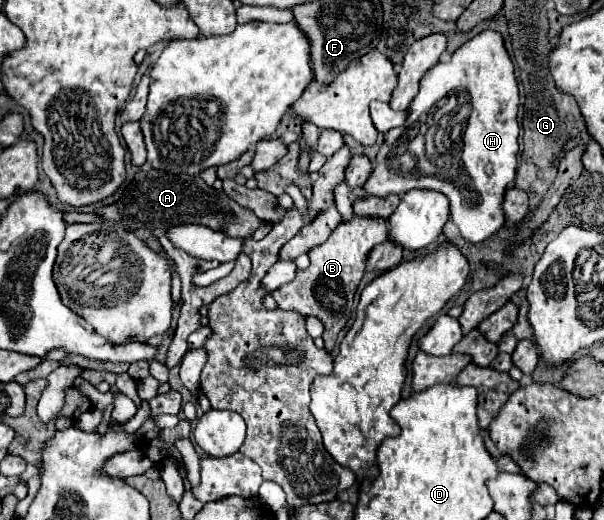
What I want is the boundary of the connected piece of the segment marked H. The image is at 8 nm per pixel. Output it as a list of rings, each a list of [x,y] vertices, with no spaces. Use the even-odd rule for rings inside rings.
[[[486,30],[474,36],[470,42],[460,46],[450,60],[440,62],[430,68],[420,82],[420,90],[408,108],[408,118],[404,126],[394,128],[386,134],[376,160],[372,162],[370,178],[362,188],[352,190],[354,198],[378,196],[386,198],[390,194],[402,196],[414,188],[438,190],[450,200],[452,222],[458,226],[460,234],[468,242],[484,242],[496,234],[506,218],[502,210],[504,192],[508,182],[514,180],[518,162],[518,82],[514,78],[514,64],[508,58],[502,36],[498,32]],[[428,144],[434,144],[432,154],[428,154]]]

